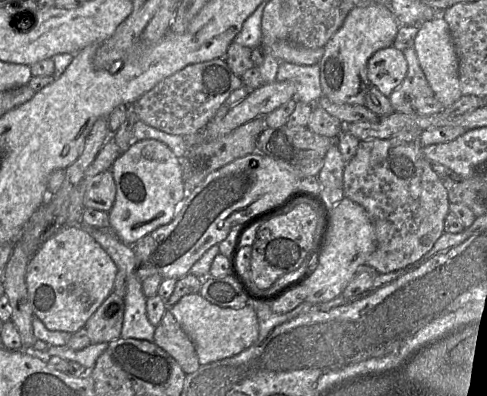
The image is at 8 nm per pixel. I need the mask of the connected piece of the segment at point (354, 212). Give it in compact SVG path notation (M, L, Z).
M346 196L331 209L332 224L326 247L313 275L305 282L306 301L312 304L328 302L340 296L357 271L366 264L376 249L376 233L365 209Z

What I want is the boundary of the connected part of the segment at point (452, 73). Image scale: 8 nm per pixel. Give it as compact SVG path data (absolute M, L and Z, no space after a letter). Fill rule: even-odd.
M440 16L421 23L413 48L436 97L445 108L450 107L461 97L462 93L458 73L458 57L447 22Z

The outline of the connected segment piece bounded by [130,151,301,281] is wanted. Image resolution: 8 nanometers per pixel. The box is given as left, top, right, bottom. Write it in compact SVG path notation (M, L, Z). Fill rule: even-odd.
M257 151L223 166L210 173L197 187L187 191L182 208L168 224L159 227L144 236L133 246L136 257L135 271L142 281L158 274L163 279L180 279L190 273L192 266L214 245L227 238L231 230L242 229L254 217L281 204L287 197L297 191L300 178L285 164Z

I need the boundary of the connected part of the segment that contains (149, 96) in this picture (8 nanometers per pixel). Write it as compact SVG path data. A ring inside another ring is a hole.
M225 58L191 64L161 80L135 103L139 120L172 135L193 136L202 131L230 94L243 86Z

